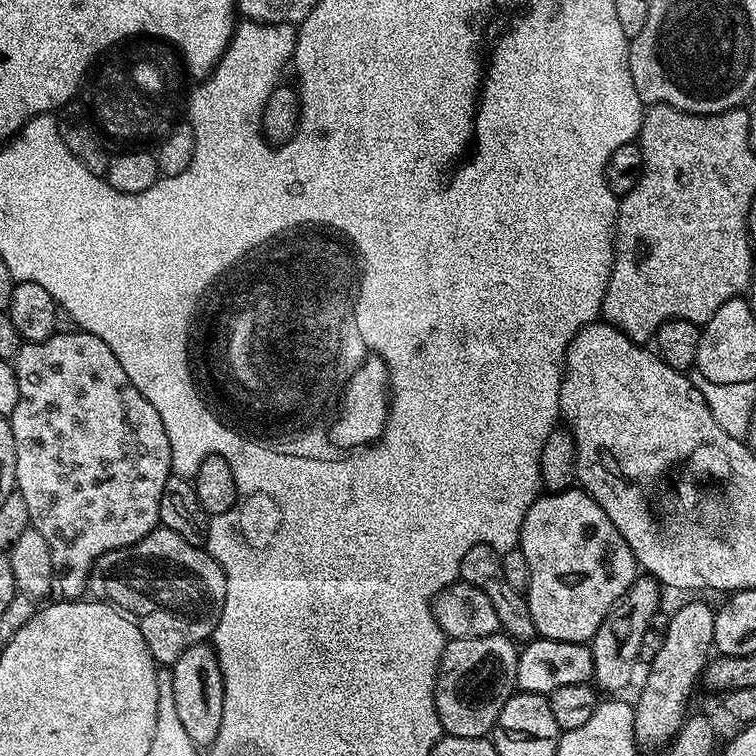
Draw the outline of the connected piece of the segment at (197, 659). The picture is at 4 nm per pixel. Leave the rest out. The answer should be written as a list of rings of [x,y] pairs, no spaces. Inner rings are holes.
[[[211,643],[190,646],[170,666],[170,679],[174,686],[174,706],[178,710],[178,719],[186,729],[186,735],[197,749],[204,750],[220,739],[222,726],[222,698],[224,697],[224,679],[216,649]]]

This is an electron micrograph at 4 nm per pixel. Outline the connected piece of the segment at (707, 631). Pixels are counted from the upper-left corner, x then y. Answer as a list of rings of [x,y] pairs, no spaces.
[[[692,600],[689,604],[682,605],[669,618],[668,625],[662,628],[660,645],[650,661],[649,668],[652,669],[644,680],[640,697],[634,700],[633,738],[636,740],[637,749],[663,749],[671,744],[676,731],[684,725],[692,687],[695,686],[696,679],[699,681],[703,677],[714,652],[715,617],[713,605]]]

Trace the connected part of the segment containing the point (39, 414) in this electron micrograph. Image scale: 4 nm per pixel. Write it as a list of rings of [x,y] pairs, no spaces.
[[[71,330],[61,331],[55,336],[46,338],[46,342],[21,343],[20,349],[14,357],[16,373],[18,374],[18,406],[14,406],[14,414],[10,418],[12,433],[14,434],[14,454],[16,455],[15,491],[26,498],[26,510],[30,510],[30,527],[38,530],[42,538],[46,538],[46,546],[50,546],[50,562],[52,563],[52,579],[55,591],[65,600],[81,599],[88,592],[88,575],[92,573],[94,562],[102,554],[119,548],[134,546],[146,534],[150,534],[160,524],[160,499],[162,486],[166,486],[169,476],[173,475],[172,451],[170,438],[166,438],[166,426],[162,426],[162,418],[158,418],[158,410],[142,398],[138,386],[130,382],[126,370],[114,358],[114,350],[89,332]]]

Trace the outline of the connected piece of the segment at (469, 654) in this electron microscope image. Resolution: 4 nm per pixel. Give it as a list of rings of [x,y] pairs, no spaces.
[[[507,635],[449,639],[436,675],[436,709],[441,729],[458,738],[487,737],[497,727],[502,706],[517,691],[517,670],[518,648]]]

